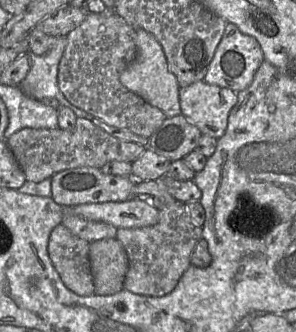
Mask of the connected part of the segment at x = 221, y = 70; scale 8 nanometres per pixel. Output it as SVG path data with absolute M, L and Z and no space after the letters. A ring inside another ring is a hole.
M227 23L204 82L240 92L247 88L264 61L258 41Z

